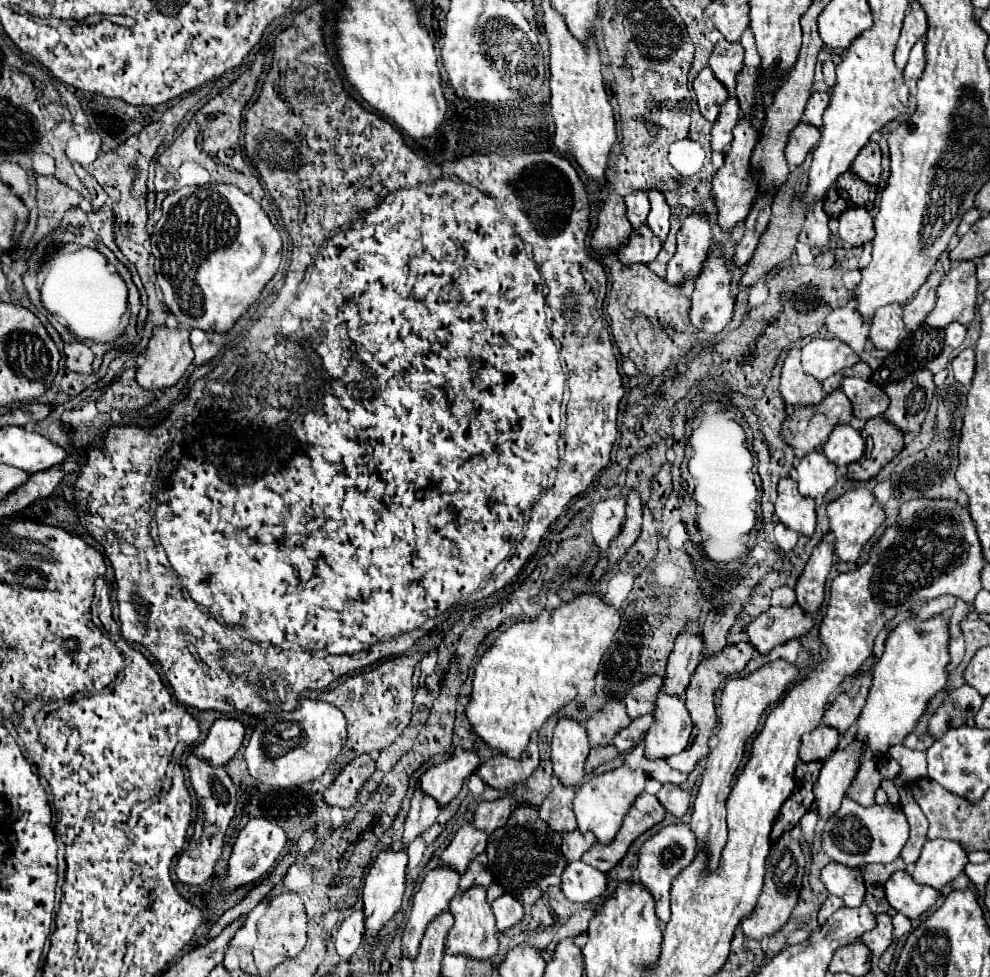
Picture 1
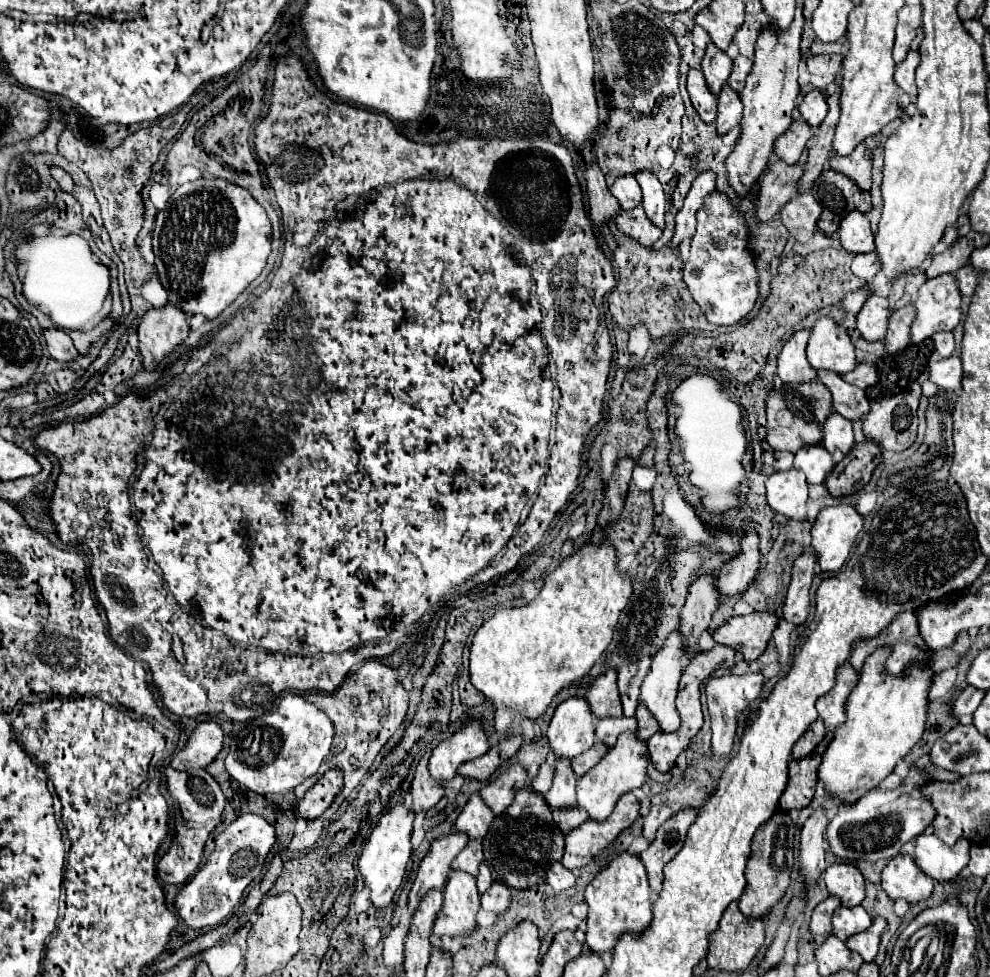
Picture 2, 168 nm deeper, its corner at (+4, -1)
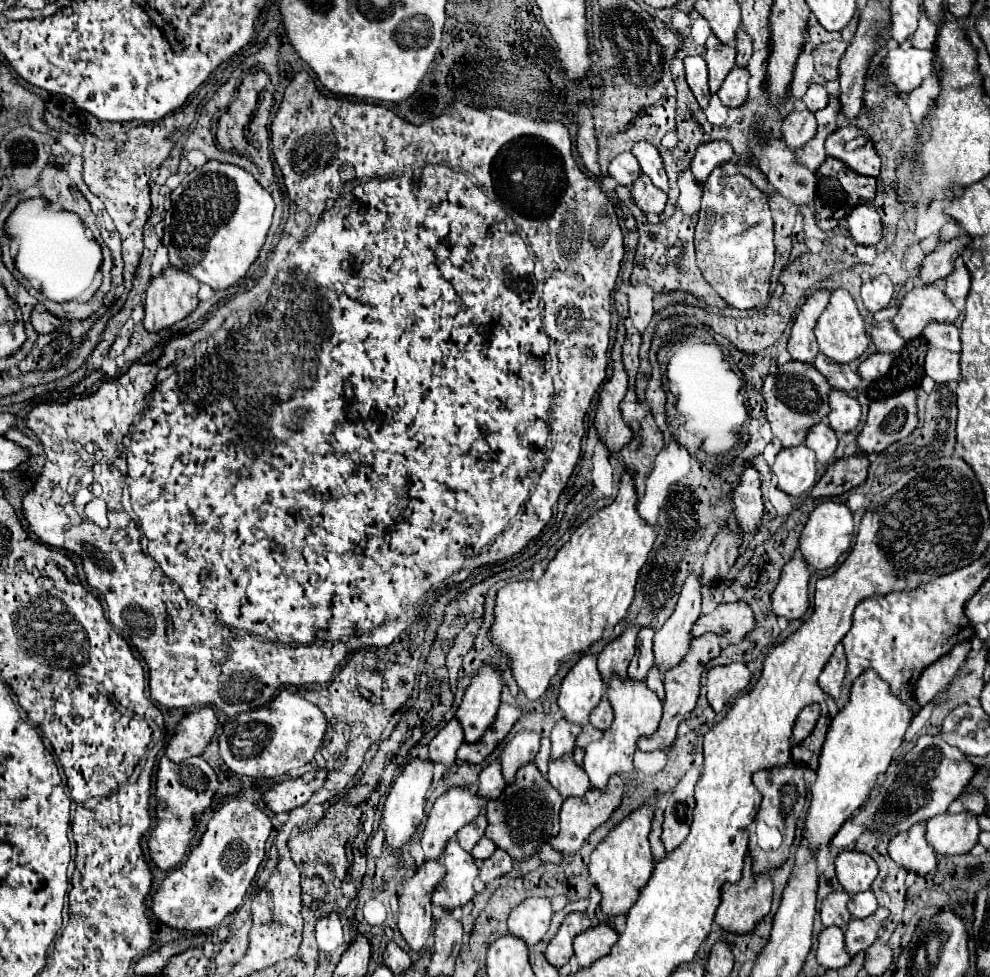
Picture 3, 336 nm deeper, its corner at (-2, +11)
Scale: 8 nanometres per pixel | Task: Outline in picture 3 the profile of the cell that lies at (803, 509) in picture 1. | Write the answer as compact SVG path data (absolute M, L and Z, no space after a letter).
M804 444L794 448L784 448L772 466L772 472L776 476L776 486L798 498L804 492L812 490L816 484L816 460L812 450L808 450Z

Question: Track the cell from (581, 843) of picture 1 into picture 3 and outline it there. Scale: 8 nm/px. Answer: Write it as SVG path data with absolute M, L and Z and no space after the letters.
M564 758L564 762L550 760L548 782L562 794L562 798L582 798L592 788L588 776L572 758Z

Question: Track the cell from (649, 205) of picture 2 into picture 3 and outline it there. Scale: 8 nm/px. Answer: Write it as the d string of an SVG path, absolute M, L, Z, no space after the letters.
M638 142L632 148L632 154L640 162L642 172L652 180L652 184L656 188L660 188L662 192L668 192L668 176L666 176L664 162L662 162L662 156L658 154L658 150L648 142Z

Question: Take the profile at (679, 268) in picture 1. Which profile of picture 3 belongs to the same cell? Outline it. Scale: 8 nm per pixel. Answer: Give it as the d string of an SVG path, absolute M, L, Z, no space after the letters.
M714 140L714 142L706 142L702 146L698 146L696 154L694 154L694 160L690 164L690 170L692 170L692 176L698 184L704 184L708 174L718 168L718 166L724 166L726 162L734 160L736 154L732 152L732 146L724 140Z

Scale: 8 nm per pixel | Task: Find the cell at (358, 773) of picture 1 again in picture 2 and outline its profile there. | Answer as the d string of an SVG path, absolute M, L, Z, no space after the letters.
M334 768L328 770L318 782L304 794L304 798L294 806L294 818L314 820L318 818L330 802L336 798L336 794L342 790L342 770Z

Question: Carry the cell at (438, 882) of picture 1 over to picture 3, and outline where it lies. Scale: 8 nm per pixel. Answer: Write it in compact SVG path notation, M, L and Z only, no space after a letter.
M452 788L444 796L440 796L434 802L424 828L424 860L440 860L448 840L456 836L460 828L476 820L482 804L484 802L480 802L480 798L476 798L468 788Z

